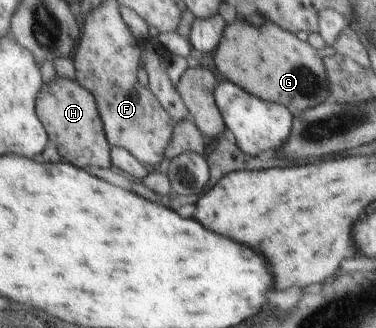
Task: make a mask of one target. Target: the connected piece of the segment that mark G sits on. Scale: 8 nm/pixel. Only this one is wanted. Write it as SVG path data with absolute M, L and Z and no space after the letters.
M261 17L253 24L249 24L244 18L235 20L233 24L227 24L222 31L221 43L215 50L214 62L217 72L227 81L263 101L285 105L293 115L302 114L307 108L312 108L316 104L334 100L327 87L325 65L315 50L307 42L299 40L297 36L289 34Z

